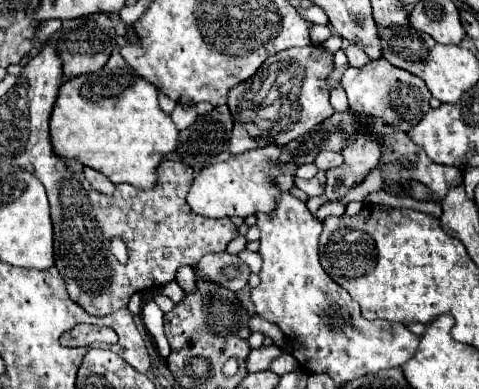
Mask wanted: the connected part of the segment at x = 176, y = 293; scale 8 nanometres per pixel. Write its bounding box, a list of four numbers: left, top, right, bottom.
[160,281,184,303]

